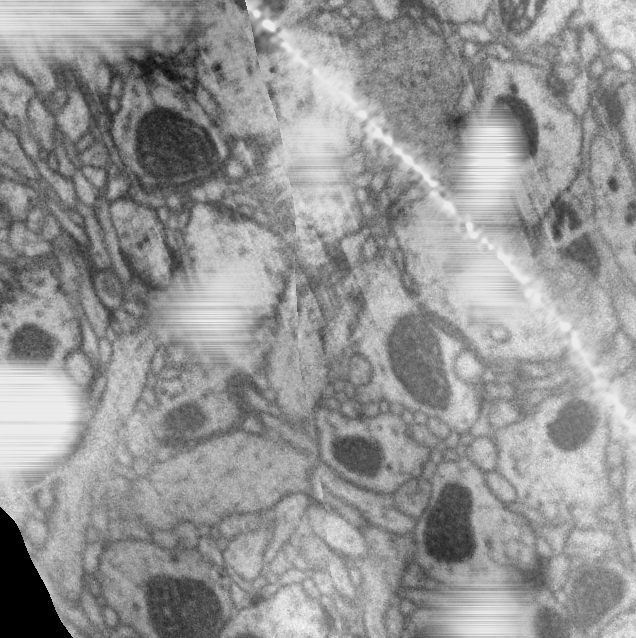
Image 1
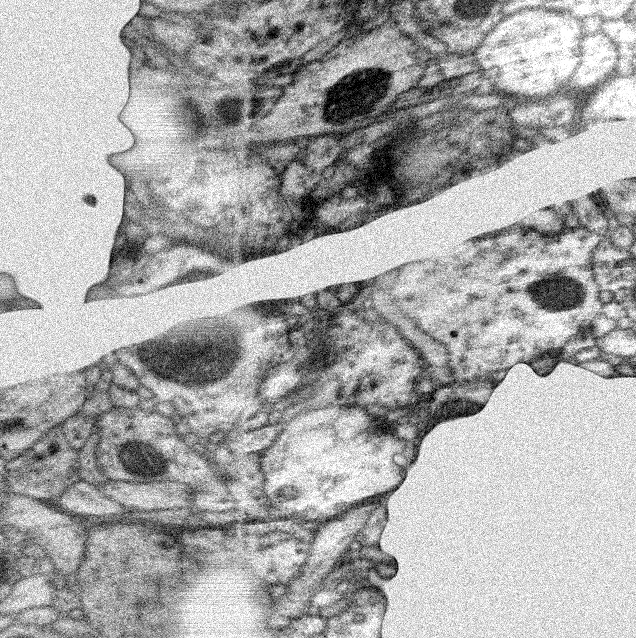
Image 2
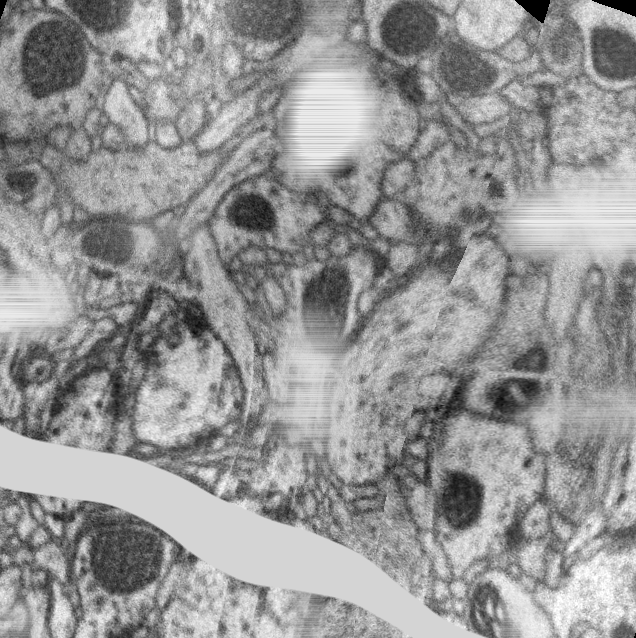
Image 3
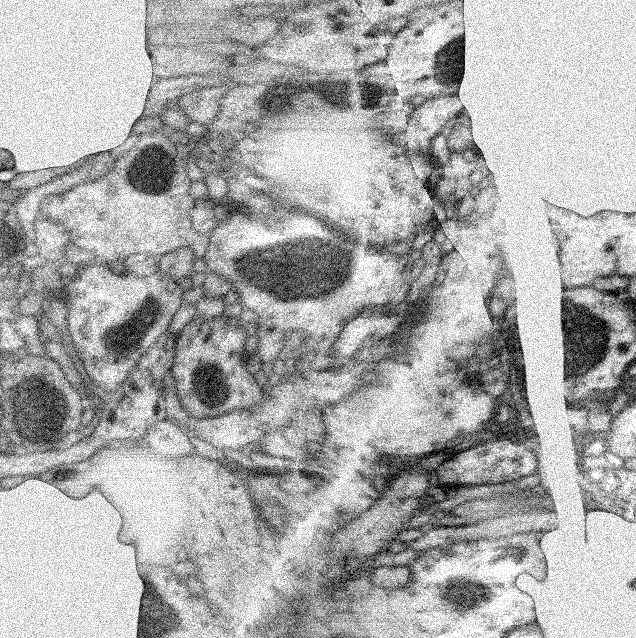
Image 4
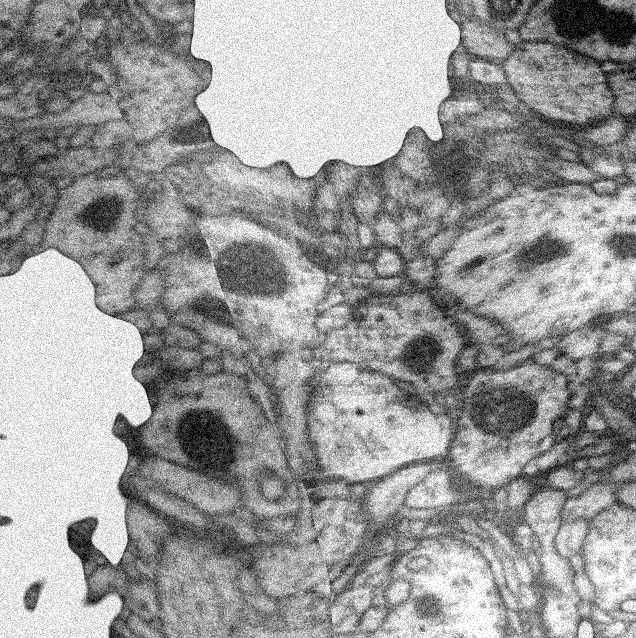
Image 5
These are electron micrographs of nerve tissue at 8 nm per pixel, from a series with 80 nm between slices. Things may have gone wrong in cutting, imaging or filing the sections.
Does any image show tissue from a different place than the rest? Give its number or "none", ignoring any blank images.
none

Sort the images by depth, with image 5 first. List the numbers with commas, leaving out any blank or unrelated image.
5, 2, 4, 1, 3

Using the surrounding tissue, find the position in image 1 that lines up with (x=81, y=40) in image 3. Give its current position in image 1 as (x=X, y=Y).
(x=216, y=623)

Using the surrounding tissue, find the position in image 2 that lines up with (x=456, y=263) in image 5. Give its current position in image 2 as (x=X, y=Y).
(x=403, y=292)

